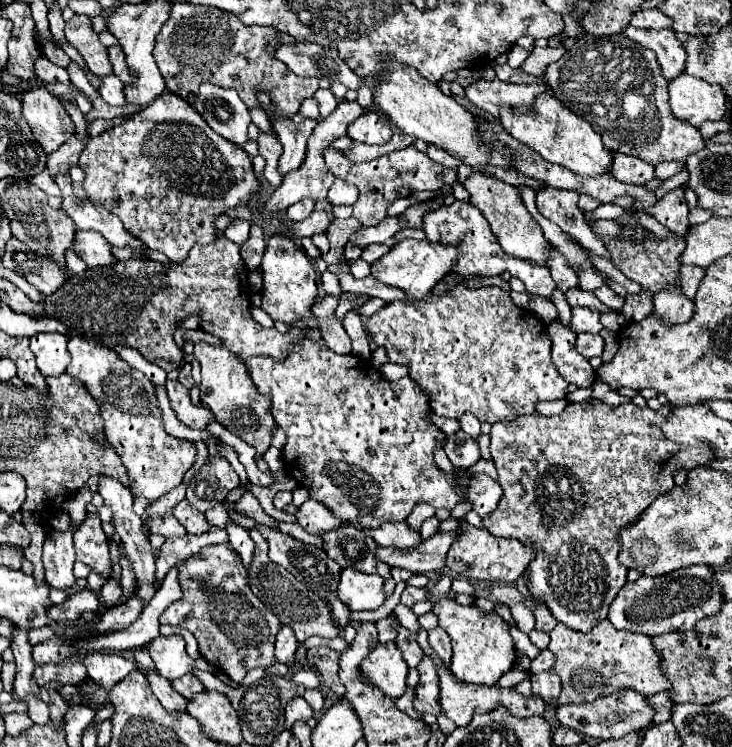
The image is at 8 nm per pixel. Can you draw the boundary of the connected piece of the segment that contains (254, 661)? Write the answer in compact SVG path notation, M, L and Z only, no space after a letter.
M220 543L204 547L198 555L190 557L178 567L184 597L182 601L176 601L176 605L170 605L160 615L160 621L164 625L188 629L198 641L200 655L214 669L220 669L236 683L240 683L254 667L272 667L276 663L274 641L282 623L250 591L248 573L240 557L236 557L228 545Z

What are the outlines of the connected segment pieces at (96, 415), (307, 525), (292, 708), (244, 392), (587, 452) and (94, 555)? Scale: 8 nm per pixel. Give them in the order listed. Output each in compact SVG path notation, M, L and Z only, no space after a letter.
M62 373L60 377L48 377L46 385L48 393L44 399L44 393L30 389L18 377L8 379L8 427L20 427L18 409L24 409L20 405L46 405L44 401L48 401L48 417L44 419L44 441L40 441L36 449L28 449L28 457L24 457L24 461L4 463L4 471L16 471L26 479L28 491L22 507L22 525L30 533L30 547L24 551L24 555L28 561L34 563L34 575L40 583L44 583L42 545L44 537L48 535L48 523L45 523L46 520L40 513L42 505L52 503L58 495L74 495L92 475L98 473L116 477L126 487L132 487L132 477L128 475L122 459L104 437L100 407L94 401L94 397L86 391L86 387L74 377L68 377L68 373Z
M308 499L304 505L300 505L296 517L298 523L312 535L324 535L328 531L336 531L346 525L344 521L334 517L334 513L326 505L322 505L316 499Z
M296 697L286 705L286 721L284 721L284 729L292 729L292 725L296 721L308 721L310 717L314 717L312 707L306 703L306 699Z
M204 341L194 345L194 359L202 367L202 381L200 381L200 399L210 405L210 411L216 415L216 421L222 423L226 429L234 431L242 437L248 445L252 445L258 455L266 453L272 441L272 431L276 421L270 411L270 401L266 395L260 395L248 377L246 363L232 351L224 347L214 347Z
M588 399L584 403L568 403L568 407L560 413L560 415L552 415L552 417L542 417L542 415L522 415L522 417L516 417L512 421L500 421L500 423L494 423L492 425L492 431L490 431L490 455L492 455L492 461L496 465L496 471L498 471L498 483L504 491L502 499L500 499L500 505L496 507L496 511L492 511L490 515L486 515L482 519L484 527L496 535L496 537L516 537L520 539L524 545L528 547L534 547L536 549L536 559L528 565L528 571L524 575L530 577L528 581L528 589L530 593L534 593L536 597L544 599L544 603L550 605L550 611L552 615L564 623L564 625L570 625L572 629L576 631L588 631L592 629L592 625L596 625L596 621L602 621L606 615L608 615L608 607L610 603L614 601L616 593L626 585L626 573L628 573L628 567L624 567L620 561L618 561L618 553L620 553L620 543L618 543L618 533L626 527L630 527L632 523L636 523L640 519L640 513L644 513L644 509L658 497L658 495L664 495L668 493L672 487L674 487L674 479L672 475L680 469L684 471L692 471L696 467L704 467L708 463L712 463L716 459L716 455L712 453L712 447L702 441L698 445L682 445L682 443L676 443L672 439L666 439L666 435L662 433L662 425L664 421L670 417L672 409L676 409L674 405L662 405L658 411L652 411L648 407L636 407L634 403L626 403L626 405L620 405L620 407L610 407L598 399Z
M88 513L84 523L74 533L74 547L78 561L86 563L92 571L110 577L110 553L106 535L96 513Z

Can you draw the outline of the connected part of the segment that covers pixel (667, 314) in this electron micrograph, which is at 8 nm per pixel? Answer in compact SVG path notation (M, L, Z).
M670 285L668 289L654 295L654 313L660 315L666 323L684 323L694 313L694 301L688 299L680 287Z

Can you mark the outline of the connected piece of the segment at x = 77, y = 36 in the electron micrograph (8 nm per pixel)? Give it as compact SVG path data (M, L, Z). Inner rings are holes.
M74 15L70 21L66 21L66 39L86 59L88 69L94 75L106 77L114 73L108 59L108 47L100 43L88 15Z

